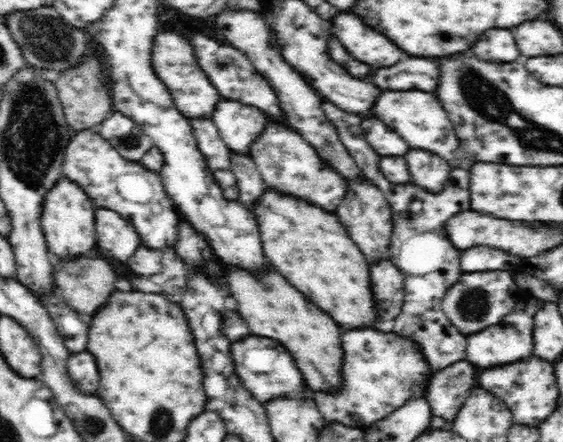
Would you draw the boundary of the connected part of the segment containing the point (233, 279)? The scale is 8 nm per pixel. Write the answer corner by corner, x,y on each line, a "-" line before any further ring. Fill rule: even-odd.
232,266
228,268
228,284
232,296
238,302
238,312
248,322
252,335
280,342
292,355
292,359
296,360
311,392
332,390
340,386
340,380
336,380
340,378
340,372
336,370
342,368
341,326
336,326
336,322
332,322
328,314
324,314
318,306
308,302
304,294
290,286
290,282
272,268
268,268
262,276
250,276
247,269
244,272

